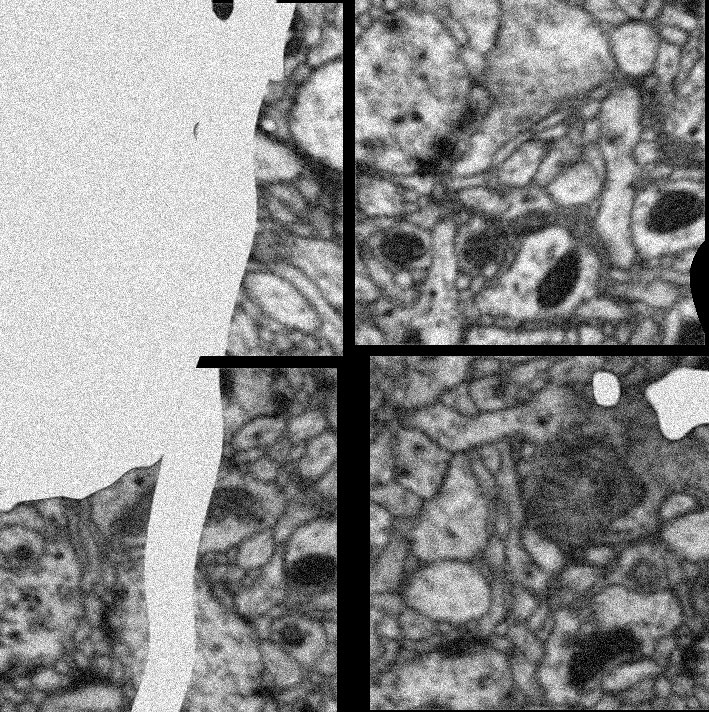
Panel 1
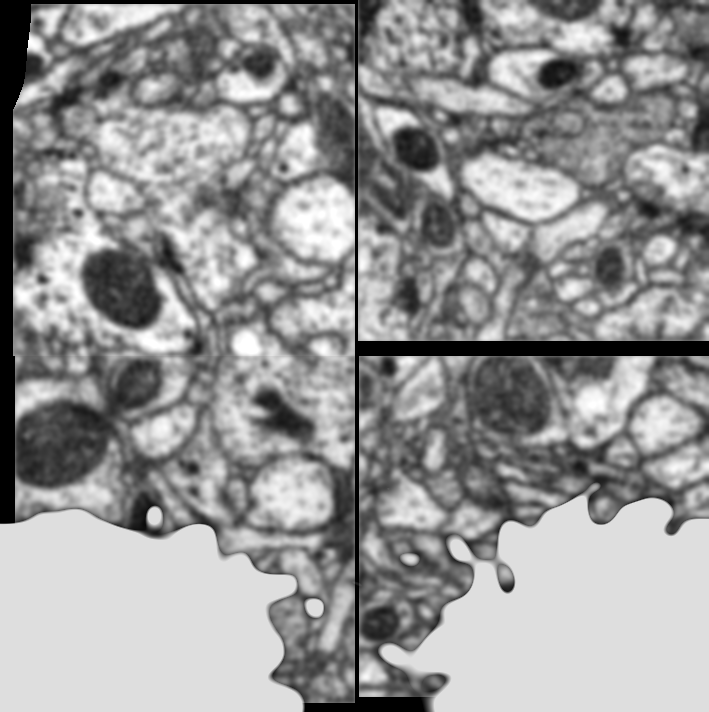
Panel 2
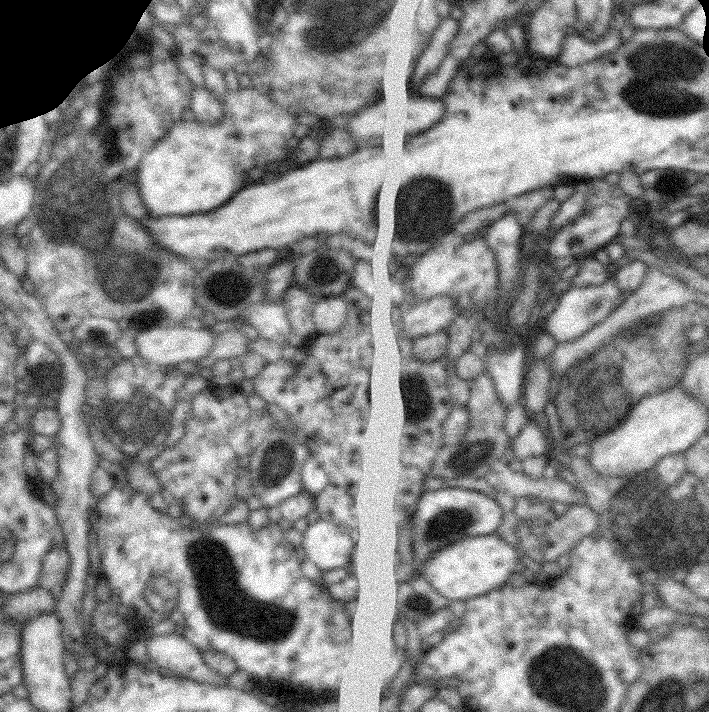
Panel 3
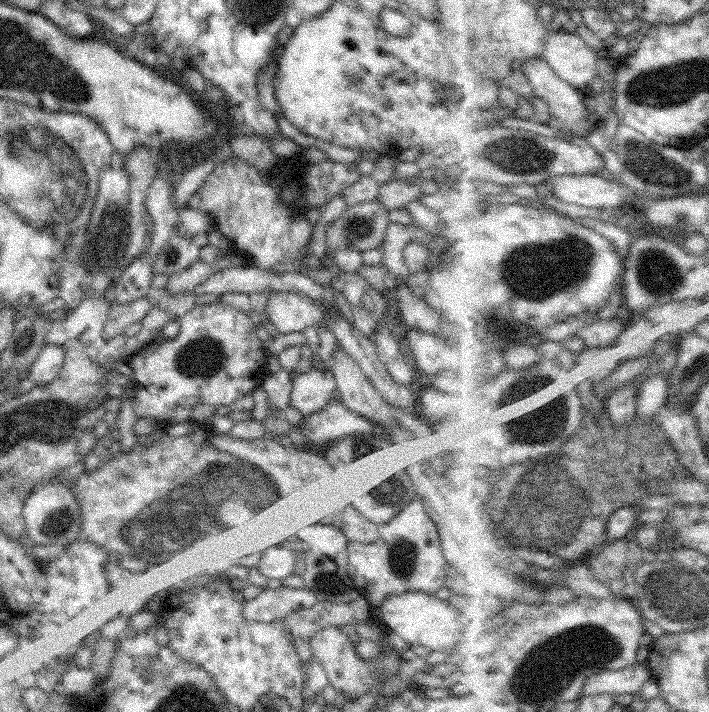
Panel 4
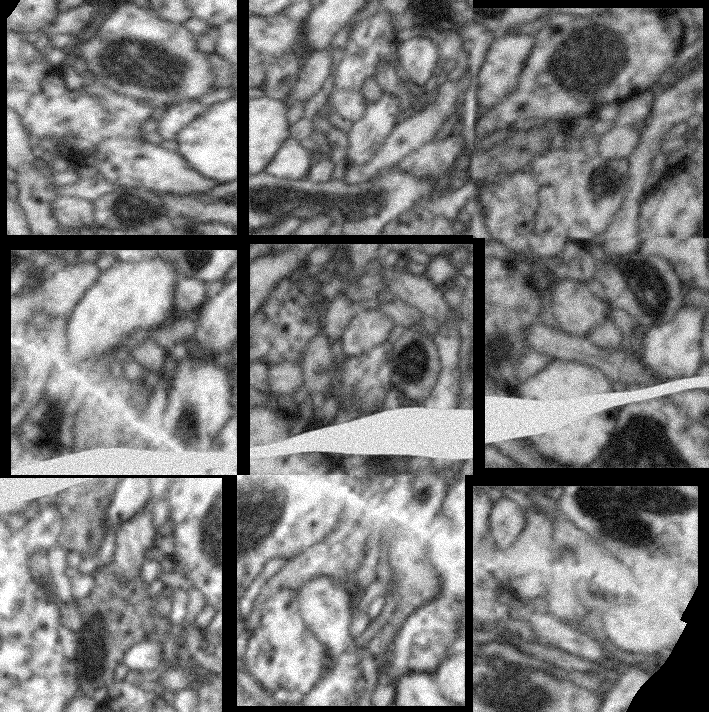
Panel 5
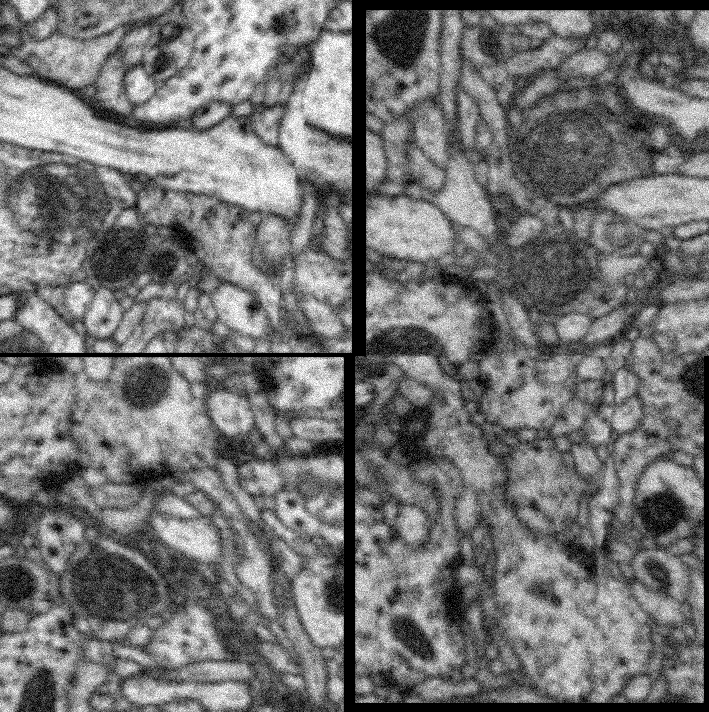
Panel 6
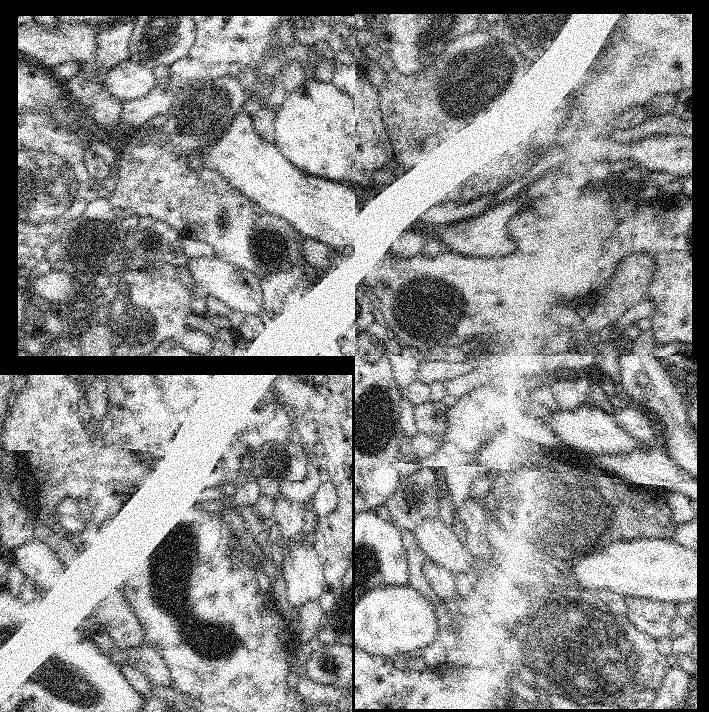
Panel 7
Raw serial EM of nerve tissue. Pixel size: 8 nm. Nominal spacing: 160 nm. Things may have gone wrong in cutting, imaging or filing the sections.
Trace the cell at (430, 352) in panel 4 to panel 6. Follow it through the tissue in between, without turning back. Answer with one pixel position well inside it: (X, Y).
(229, 697)

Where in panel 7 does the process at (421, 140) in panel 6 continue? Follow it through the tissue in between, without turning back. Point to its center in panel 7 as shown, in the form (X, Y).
(441, 545)

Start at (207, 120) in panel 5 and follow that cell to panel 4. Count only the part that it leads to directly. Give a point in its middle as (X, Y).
(417, 619)

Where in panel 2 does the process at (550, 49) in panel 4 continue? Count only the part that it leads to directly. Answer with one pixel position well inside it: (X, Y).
(659, 423)

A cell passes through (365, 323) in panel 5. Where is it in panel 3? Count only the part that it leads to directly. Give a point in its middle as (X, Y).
(330, 315)

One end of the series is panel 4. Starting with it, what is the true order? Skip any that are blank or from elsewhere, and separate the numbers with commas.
4, 1, 6, 7, 3, 2, 5

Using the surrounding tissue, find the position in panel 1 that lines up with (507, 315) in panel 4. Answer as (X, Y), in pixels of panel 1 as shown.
(532, 324)

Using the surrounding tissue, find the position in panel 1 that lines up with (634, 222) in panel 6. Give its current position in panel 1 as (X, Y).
(657, 565)

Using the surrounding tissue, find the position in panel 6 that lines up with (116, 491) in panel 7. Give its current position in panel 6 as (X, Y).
(479, 461)

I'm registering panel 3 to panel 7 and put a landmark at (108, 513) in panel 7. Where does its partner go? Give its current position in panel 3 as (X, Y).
(189, 575)

